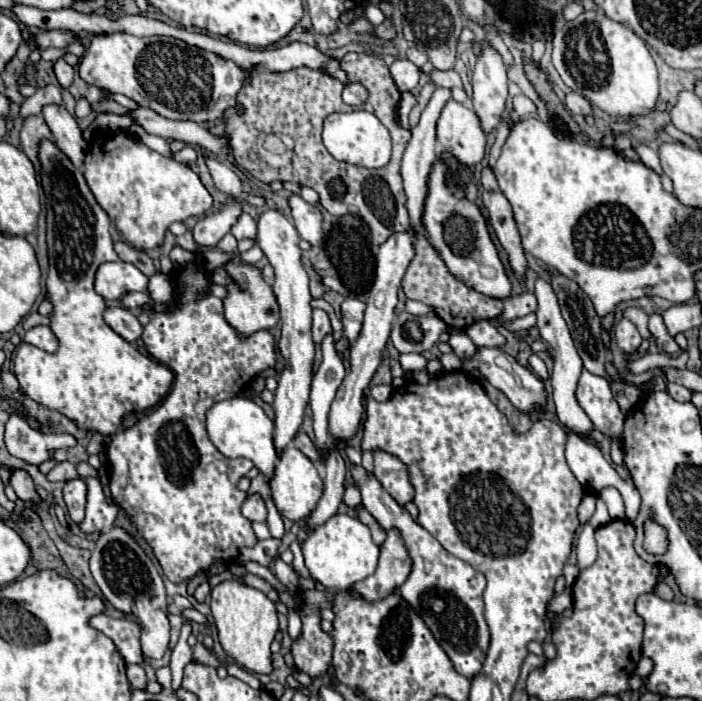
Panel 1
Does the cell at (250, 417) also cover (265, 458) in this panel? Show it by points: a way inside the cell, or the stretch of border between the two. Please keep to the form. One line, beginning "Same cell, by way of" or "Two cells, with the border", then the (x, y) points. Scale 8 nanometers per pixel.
Same cell, by way of (255, 438)

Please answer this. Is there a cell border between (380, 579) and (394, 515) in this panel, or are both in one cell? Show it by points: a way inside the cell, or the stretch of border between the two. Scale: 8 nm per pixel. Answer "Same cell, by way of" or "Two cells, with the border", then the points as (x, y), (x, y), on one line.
Two cells, with the border (387, 530), (391, 528), (400, 530), (404, 543), (408, 548), (408, 553), (412, 558), (410, 576), (399, 589)

